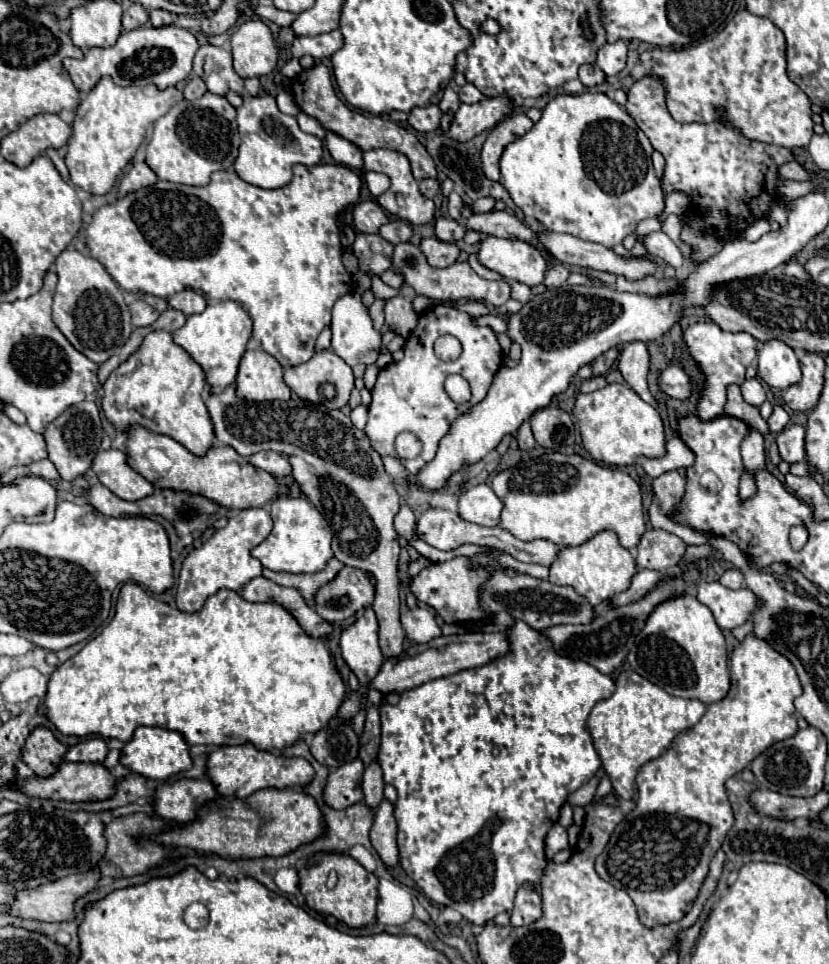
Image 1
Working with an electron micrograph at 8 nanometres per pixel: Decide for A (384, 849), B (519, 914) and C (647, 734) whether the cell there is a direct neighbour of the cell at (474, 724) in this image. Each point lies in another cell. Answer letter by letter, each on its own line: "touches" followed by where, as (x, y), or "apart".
A: touches (396, 835)
B: touches (516, 893)
C: touches (588, 731)

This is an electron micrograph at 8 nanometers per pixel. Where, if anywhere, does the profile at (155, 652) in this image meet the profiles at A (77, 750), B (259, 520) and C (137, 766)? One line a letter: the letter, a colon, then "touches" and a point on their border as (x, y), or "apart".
A: touches (95, 735)
B: touches (204, 601)
C: touches (162, 728)

